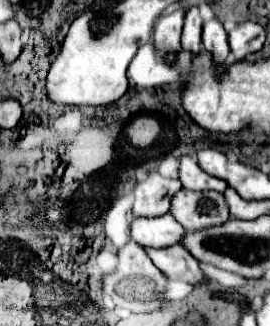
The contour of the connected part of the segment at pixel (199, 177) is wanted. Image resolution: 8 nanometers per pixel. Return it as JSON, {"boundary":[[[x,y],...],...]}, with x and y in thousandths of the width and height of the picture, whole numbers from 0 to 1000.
{"boundary":[[[719,475],[667,488],[667,549],[674,549],[674,567],[689,580],[711,580],[711,586],[807,586],[807,592],[830,592],[844,580],[837,555],[800,549],[800,543],[770,537],[763,525],[748,525],[748,512],[733,506]]]}

